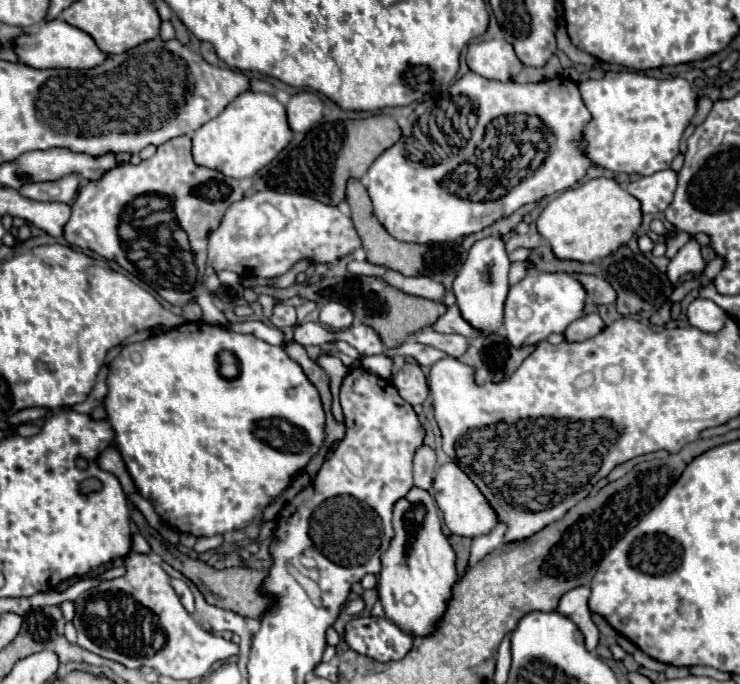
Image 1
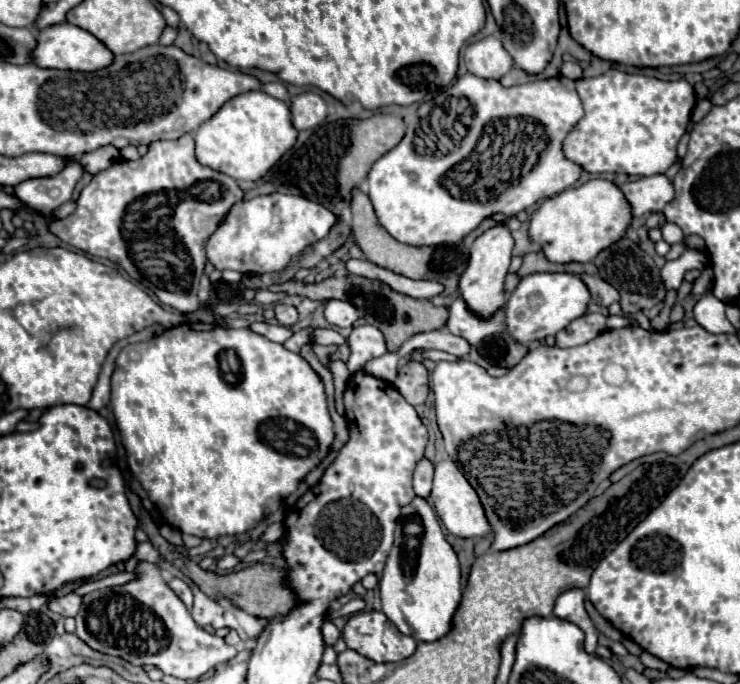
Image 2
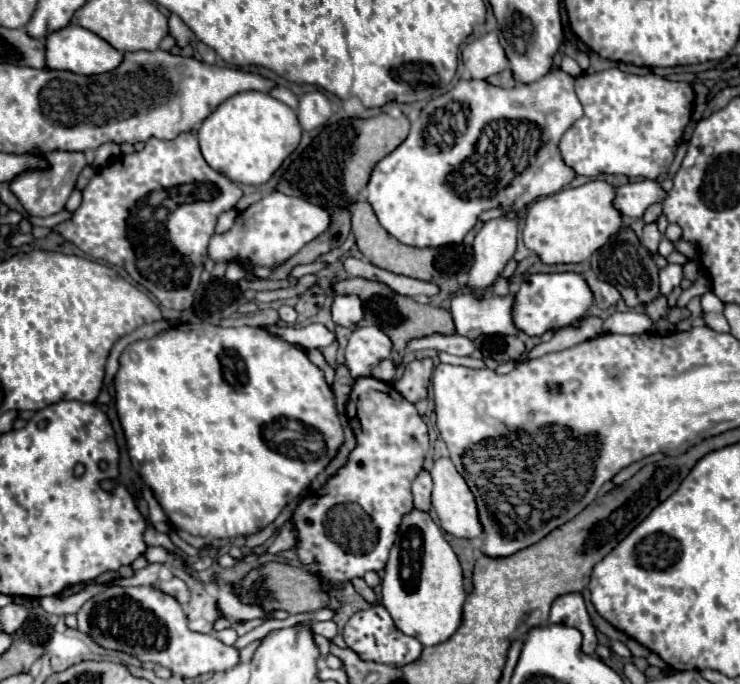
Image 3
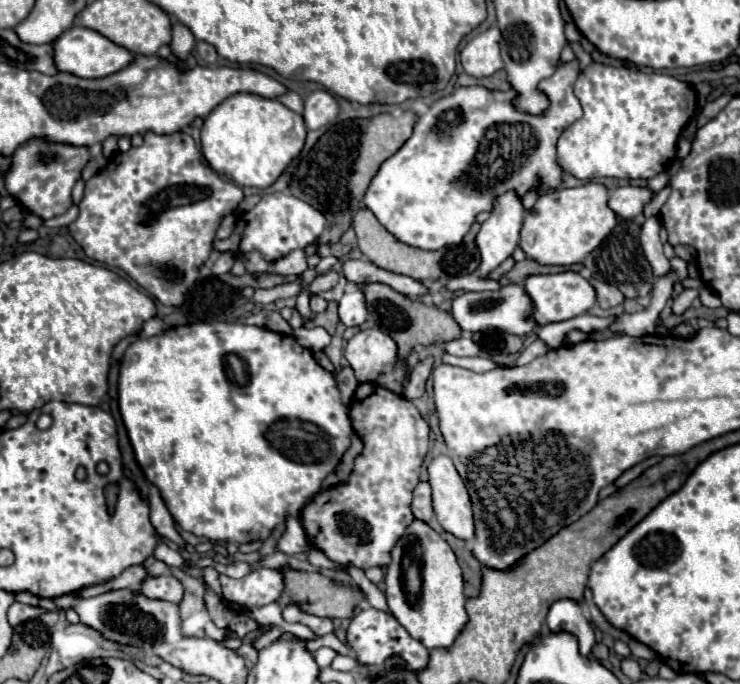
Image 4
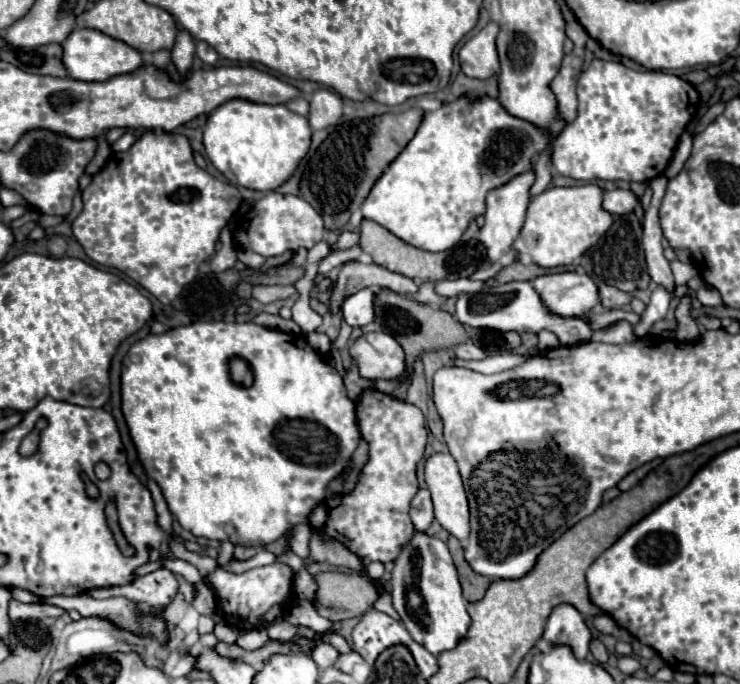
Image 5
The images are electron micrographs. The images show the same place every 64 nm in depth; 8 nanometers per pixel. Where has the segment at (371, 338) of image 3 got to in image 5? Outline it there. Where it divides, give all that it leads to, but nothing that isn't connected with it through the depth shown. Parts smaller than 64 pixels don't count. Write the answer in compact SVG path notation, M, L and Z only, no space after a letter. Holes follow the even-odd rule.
M366 332L350 346L350 358L364 380L398 378L404 372L404 350L386 332Z

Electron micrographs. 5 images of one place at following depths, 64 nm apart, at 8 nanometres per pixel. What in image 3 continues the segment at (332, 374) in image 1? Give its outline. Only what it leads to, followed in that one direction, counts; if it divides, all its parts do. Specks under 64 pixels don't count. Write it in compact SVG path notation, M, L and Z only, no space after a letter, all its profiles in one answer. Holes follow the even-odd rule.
M344 368L346 374L336 374L334 380L334 394L336 394L336 410L342 414L346 408L346 400L348 400L348 392L352 390L354 378L348 374L348 370Z

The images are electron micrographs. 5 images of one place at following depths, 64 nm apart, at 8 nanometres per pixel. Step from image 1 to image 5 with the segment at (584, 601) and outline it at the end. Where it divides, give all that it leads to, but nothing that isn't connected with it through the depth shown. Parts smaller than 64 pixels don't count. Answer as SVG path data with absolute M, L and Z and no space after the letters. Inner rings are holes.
M558 604L546 622L544 638L550 644L568 644L578 660L584 660L590 650L590 628L584 622L582 612L572 608L572 604Z

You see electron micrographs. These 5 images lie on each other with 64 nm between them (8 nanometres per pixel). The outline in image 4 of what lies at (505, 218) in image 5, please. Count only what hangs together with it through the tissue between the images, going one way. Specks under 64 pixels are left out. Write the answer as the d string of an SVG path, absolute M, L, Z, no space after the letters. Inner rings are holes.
M506 192L496 198L492 216L482 224L476 236L476 246L480 252L480 266L476 272L480 278L488 278L492 270L512 256L520 240L522 214L522 202L514 192Z

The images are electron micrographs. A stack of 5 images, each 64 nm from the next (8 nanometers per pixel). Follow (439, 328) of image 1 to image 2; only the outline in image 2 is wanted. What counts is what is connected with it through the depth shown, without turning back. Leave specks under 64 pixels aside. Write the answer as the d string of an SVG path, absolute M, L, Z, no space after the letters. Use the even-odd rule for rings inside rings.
M456 298L450 306L450 316L446 320L446 330L466 338L470 344L478 344L478 340L498 332L502 326L502 310L496 312L490 320L482 320L468 312L462 298Z

